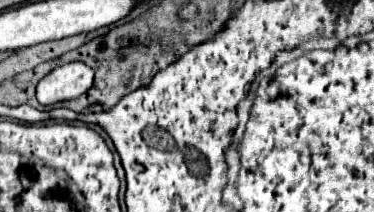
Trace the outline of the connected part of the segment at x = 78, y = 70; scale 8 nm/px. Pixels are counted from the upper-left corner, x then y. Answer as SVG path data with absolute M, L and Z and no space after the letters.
M76 60L48 72L36 88L36 98L42 106L56 104L60 100L78 98L94 82L94 70L84 62Z

